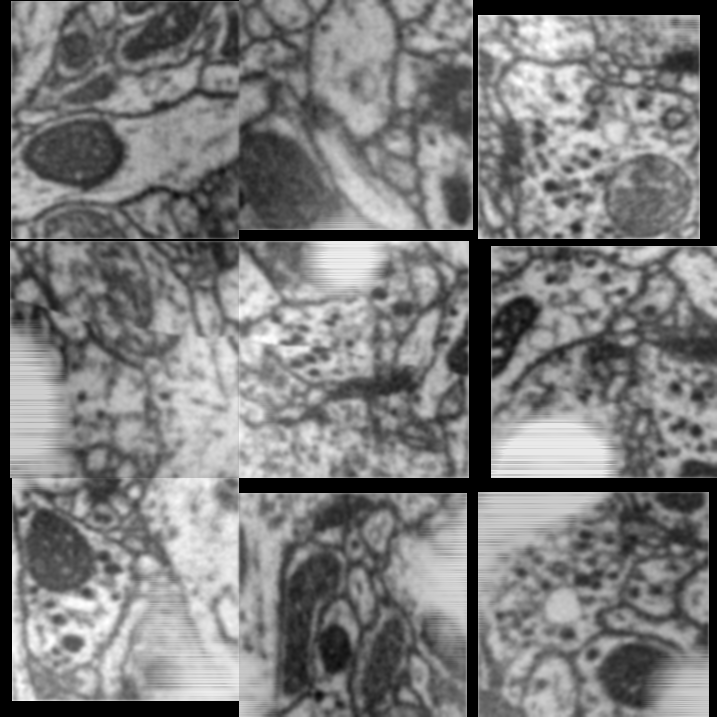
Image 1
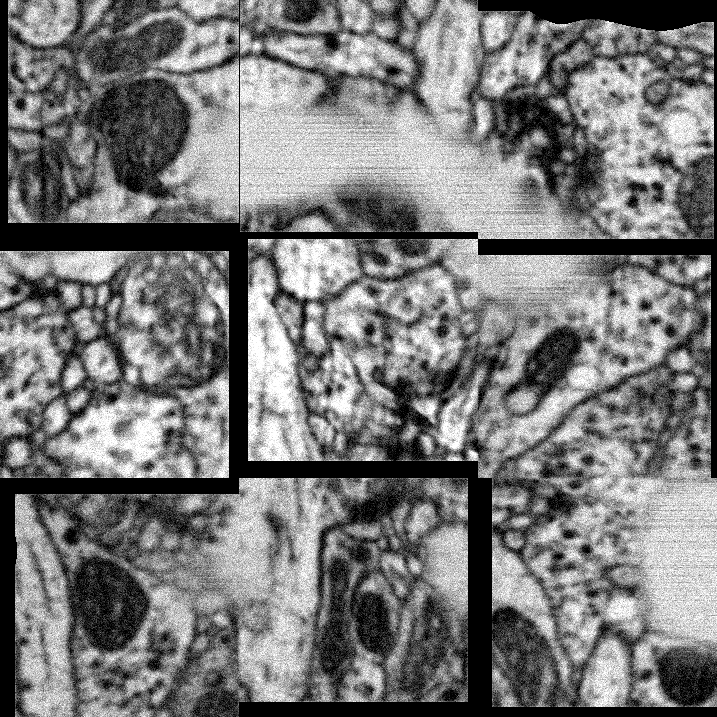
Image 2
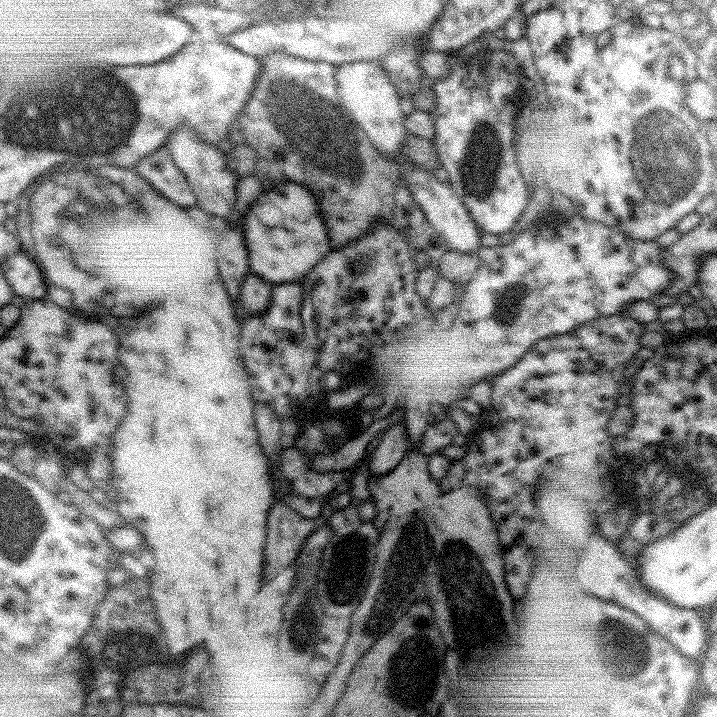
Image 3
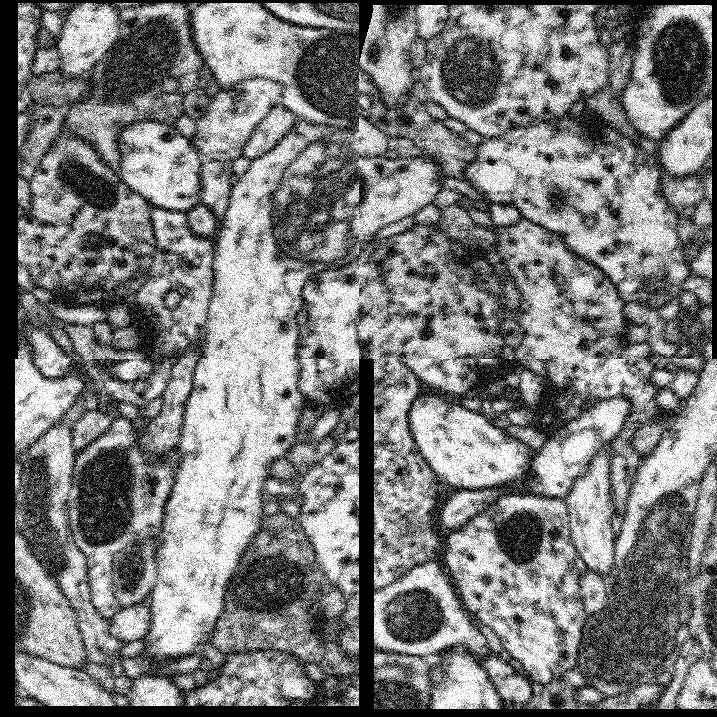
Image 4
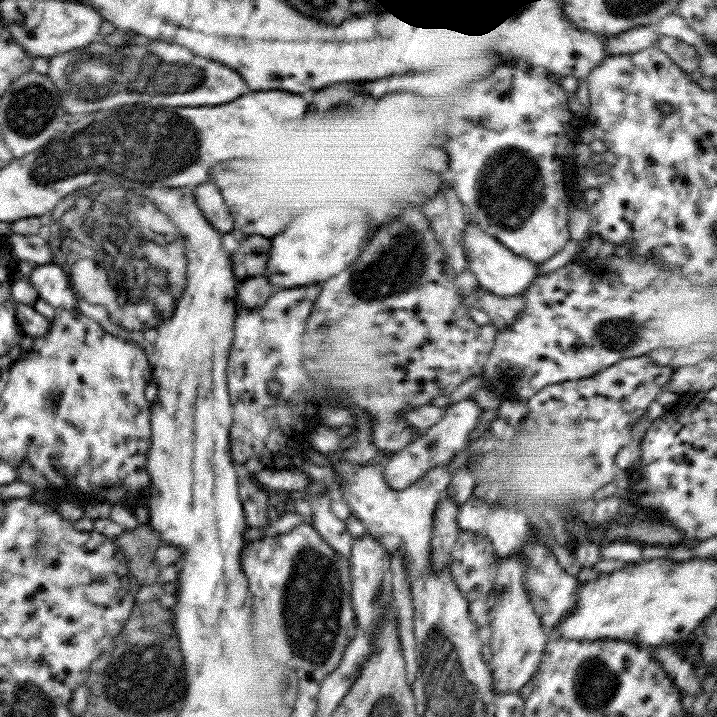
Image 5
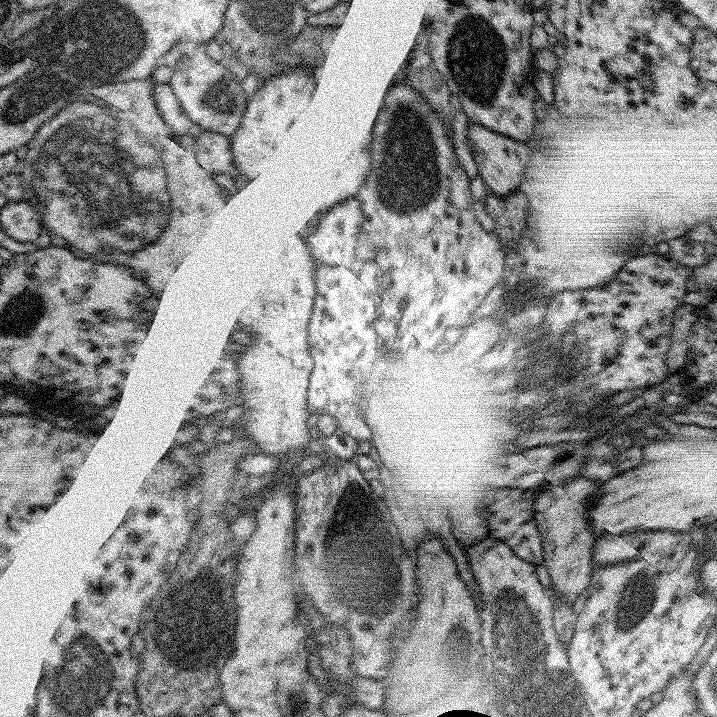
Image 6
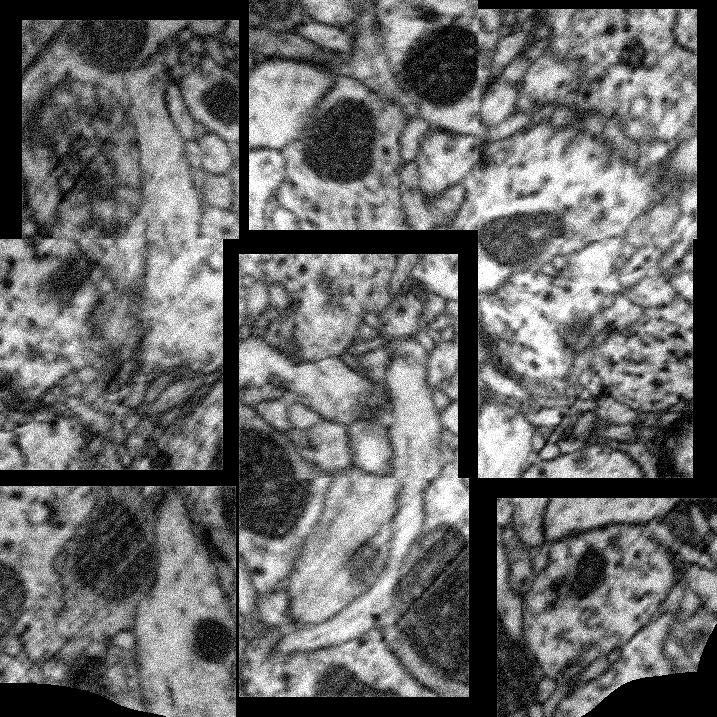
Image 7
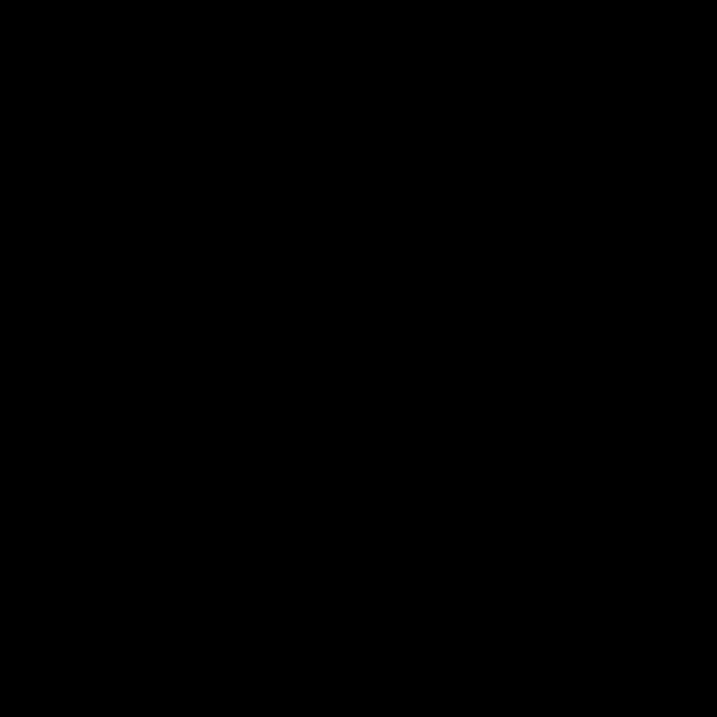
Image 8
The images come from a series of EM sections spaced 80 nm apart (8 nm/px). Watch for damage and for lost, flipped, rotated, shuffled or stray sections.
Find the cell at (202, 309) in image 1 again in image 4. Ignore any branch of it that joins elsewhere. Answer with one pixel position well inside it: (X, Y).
(214, 189)

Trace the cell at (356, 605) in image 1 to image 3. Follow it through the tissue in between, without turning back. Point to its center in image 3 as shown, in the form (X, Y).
(346, 522)

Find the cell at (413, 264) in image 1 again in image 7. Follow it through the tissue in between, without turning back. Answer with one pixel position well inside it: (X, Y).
(421, 216)

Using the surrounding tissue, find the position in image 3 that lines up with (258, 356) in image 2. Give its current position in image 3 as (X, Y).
(188, 328)

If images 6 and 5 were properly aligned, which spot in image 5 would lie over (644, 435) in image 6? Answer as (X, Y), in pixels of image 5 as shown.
(597, 535)

